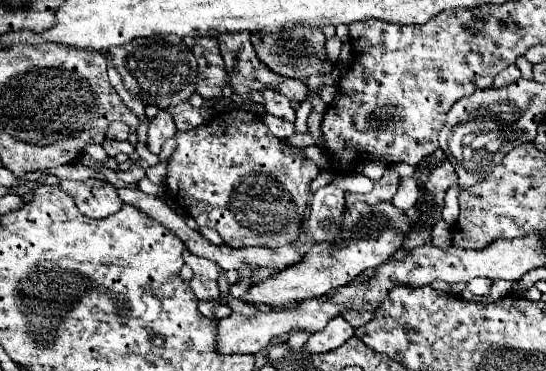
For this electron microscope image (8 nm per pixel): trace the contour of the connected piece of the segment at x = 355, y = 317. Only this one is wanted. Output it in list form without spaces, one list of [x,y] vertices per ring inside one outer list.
[[[343,311],[345,315],[345,319],[353,325],[353,327],[361,327],[361,325],[365,325],[367,321],[371,321],[373,319],[373,311],[369,313],[369,311]]]

